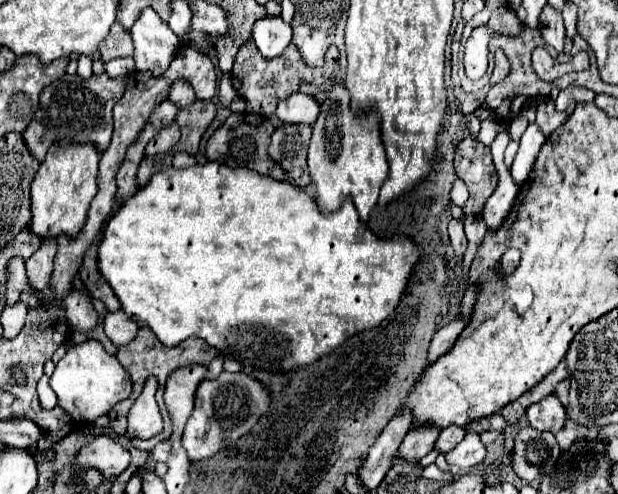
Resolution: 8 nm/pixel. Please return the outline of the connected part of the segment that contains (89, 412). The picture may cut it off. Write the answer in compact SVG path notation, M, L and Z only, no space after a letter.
M89 339L67 349L65 357L55 365L51 389L57 393L59 405L65 407L77 423L91 423L131 395L131 379L115 355L109 355L99 341Z

